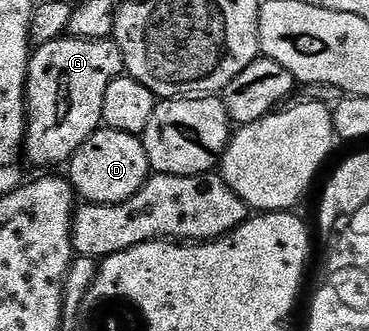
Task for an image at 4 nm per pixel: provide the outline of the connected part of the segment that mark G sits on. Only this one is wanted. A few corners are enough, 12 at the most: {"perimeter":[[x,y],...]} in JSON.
{"perimeter":[[64,36],[27,73],[25,158],[70,163],[124,73],[114,41]]}

